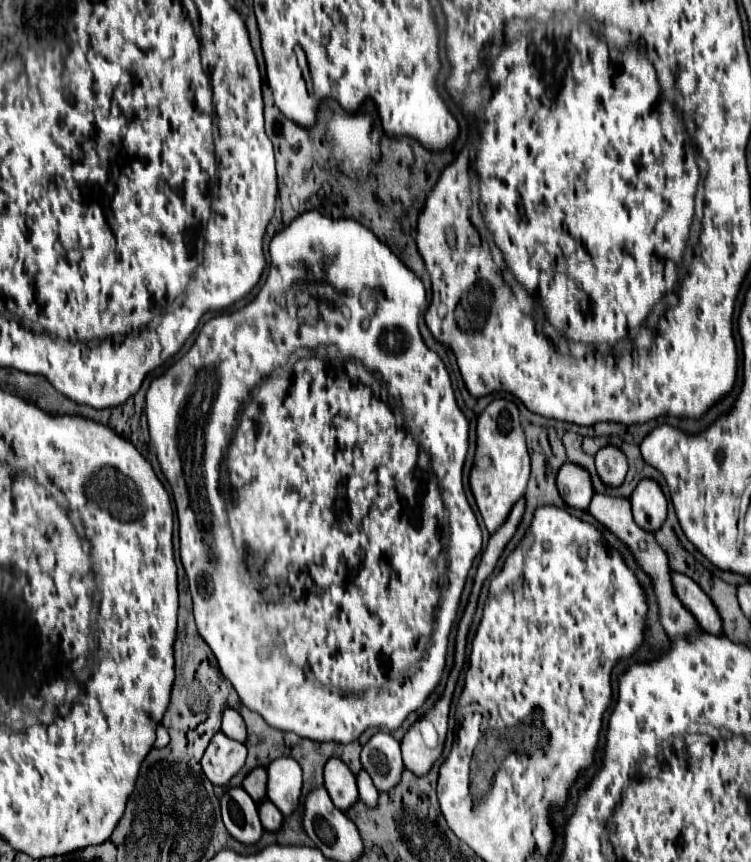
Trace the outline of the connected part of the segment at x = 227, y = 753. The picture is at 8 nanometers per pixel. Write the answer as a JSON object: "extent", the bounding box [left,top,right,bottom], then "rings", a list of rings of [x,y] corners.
{"extent":[202,732,246,786],"rings":[[[216,732],[204,752],[202,770],[212,784],[224,786],[244,766],[244,760],[246,746],[242,742],[230,740],[222,732]]]}

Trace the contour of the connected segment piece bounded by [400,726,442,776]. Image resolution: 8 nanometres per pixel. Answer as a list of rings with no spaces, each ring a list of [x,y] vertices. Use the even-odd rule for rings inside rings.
[[[418,726],[408,728],[400,746],[402,746],[404,768],[414,772],[416,776],[424,776],[432,768],[432,764],[440,758],[440,752],[442,752],[442,748],[428,748],[424,744],[424,740],[418,732]]]

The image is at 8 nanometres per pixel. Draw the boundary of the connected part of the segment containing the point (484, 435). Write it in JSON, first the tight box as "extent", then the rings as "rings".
{"extent":[470,398,530,534],"rings":[[[498,398],[486,406],[476,424],[476,460],[470,472],[470,490],[482,520],[492,534],[510,514],[510,508],[524,496],[530,476],[530,454],[526,450],[524,430],[520,426],[518,408],[514,402]]]}

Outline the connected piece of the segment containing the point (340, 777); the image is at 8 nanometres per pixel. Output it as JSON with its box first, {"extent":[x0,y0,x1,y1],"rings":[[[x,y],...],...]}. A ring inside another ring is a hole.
{"extent":[324,758,358,812],"rings":[[[330,758],[326,762],[324,788],[328,790],[334,806],[338,806],[338,810],[342,812],[346,812],[358,800],[356,778],[340,758]]]}

